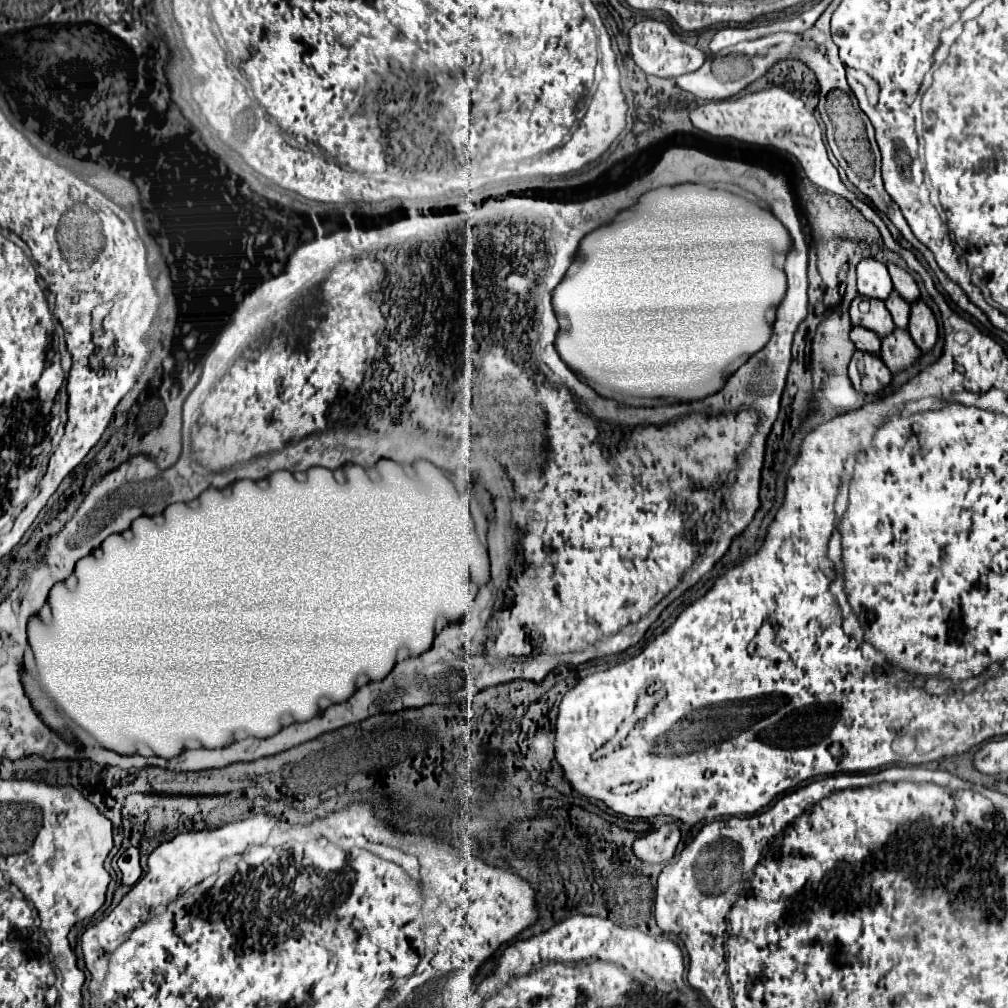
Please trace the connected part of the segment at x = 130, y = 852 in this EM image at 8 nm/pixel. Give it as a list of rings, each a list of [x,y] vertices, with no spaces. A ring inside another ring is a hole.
[[[127,848],[121,858],[119,858],[119,870],[123,874],[123,884],[133,886],[139,876],[141,876],[141,866],[139,866],[139,850],[137,848]]]

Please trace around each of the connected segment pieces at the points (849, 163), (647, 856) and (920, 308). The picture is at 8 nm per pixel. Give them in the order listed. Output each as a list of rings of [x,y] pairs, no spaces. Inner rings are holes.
[[[819,78],[819,84],[821,84],[821,92],[819,92],[819,112],[821,112],[823,122],[825,122],[825,128],[827,128],[827,142],[829,142],[829,148],[833,150],[833,154],[835,154],[839,166],[845,170],[849,182],[851,182],[867,200],[871,200],[871,204],[873,204],[883,216],[887,216],[887,218],[893,222],[893,226],[901,232],[901,236],[903,236],[915,250],[919,250],[919,252],[925,256],[927,264],[929,264],[931,270],[937,274],[939,284],[941,284],[943,290],[949,294],[949,298],[951,298],[961,310],[965,310],[967,314],[971,314],[973,318],[977,318],[987,330],[991,330],[993,326],[991,326],[991,322],[987,320],[987,316],[985,316],[975,304],[971,304],[971,302],[967,300],[967,296],[963,294],[963,290],[959,290],[959,286],[955,286],[955,282],[951,282],[949,278],[945,278],[945,274],[939,270],[939,266],[937,266],[933,254],[931,254],[923,244],[919,244],[919,242],[913,238],[913,234],[911,234],[911,230],[909,230],[909,226],[907,226],[907,222],[905,222],[905,218],[903,218],[899,206],[895,206],[895,202],[891,200],[891,196],[885,192],[883,180],[881,180],[881,154],[879,154],[877,144],[875,144],[875,142],[869,142],[869,138],[867,138],[867,136],[869,136],[869,130],[871,130],[871,124],[865,122],[867,116],[861,118],[863,112],[861,112],[859,104],[857,104],[857,98],[855,98],[853,92],[851,92],[851,88],[847,86],[847,80],[845,80],[845,78]]]
[[[667,822],[661,828],[651,830],[643,838],[637,838],[633,844],[633,852],[637,858],[647,862],[667,862],[673,858],[679,840],[681,840],[679,824]]]
[[[923,300],[915,302],[915,306],[911,306],[909,334],[921,352],[929,352],[937,344],[937,336],[939,336],[937,320]]]

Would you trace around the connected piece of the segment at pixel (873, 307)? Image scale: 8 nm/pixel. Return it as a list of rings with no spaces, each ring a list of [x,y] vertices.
[[[861,294],[851,302],[849,314],[851,314],[851,324],[853,326],[867,328],[867,330],[875,332],[879,338],[885,338],[887,334],[891,334],[895,330],[893,320],[891,320],[891,314],[889,314],[889,310],[885,308],[883,302],[875,300],[875,298],[869,300],[869,310],[867,312],[861,312],[859,310],[859,304],[861,302],[863,302],[863,296]]]

